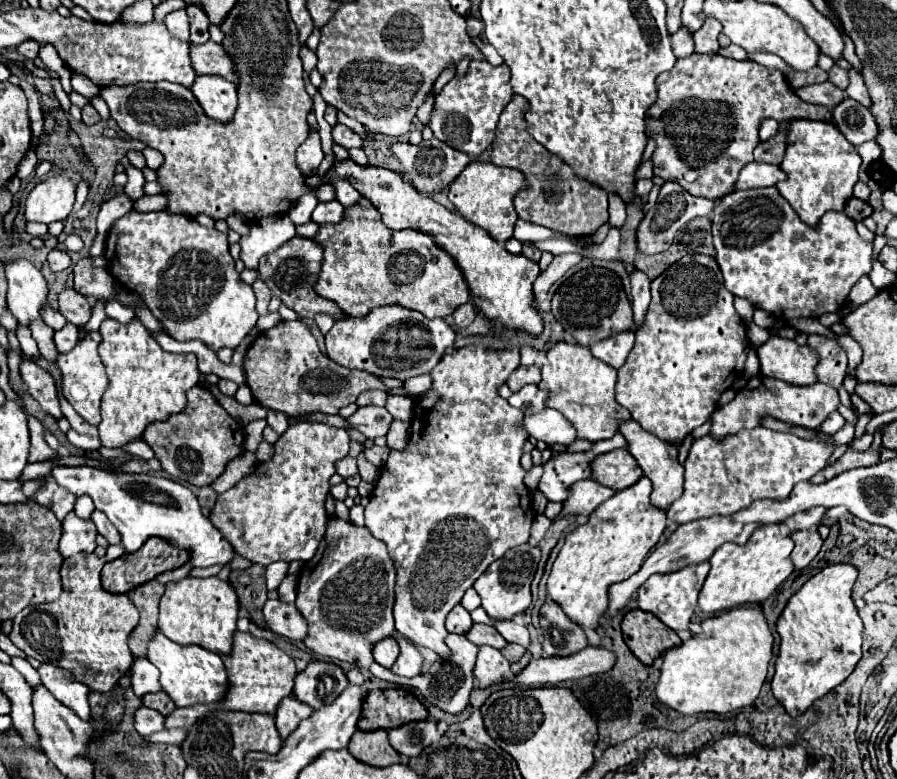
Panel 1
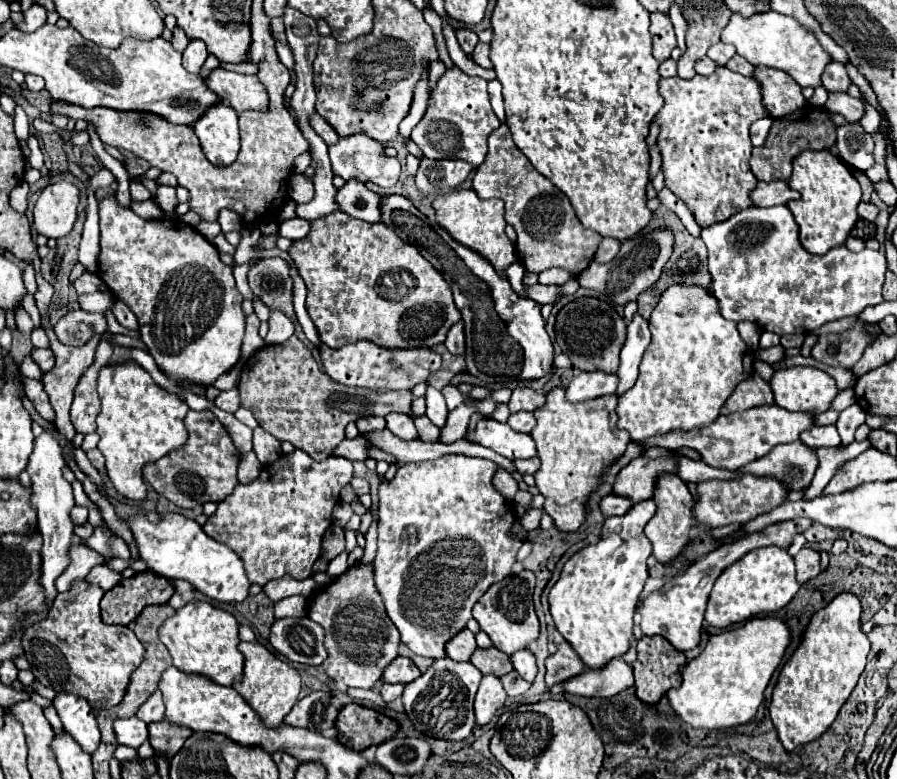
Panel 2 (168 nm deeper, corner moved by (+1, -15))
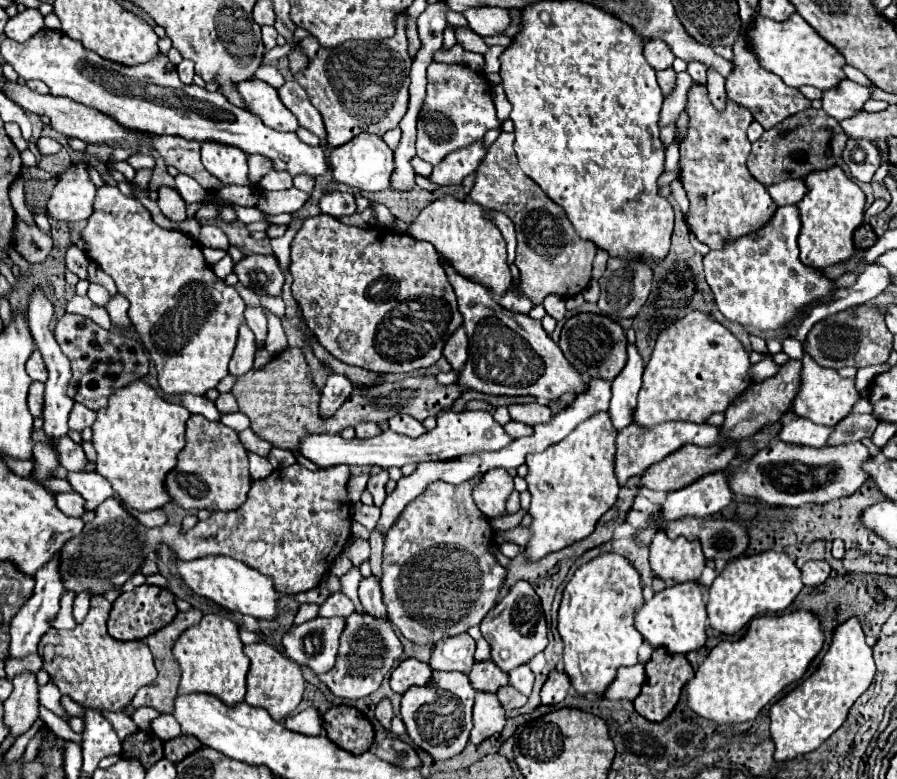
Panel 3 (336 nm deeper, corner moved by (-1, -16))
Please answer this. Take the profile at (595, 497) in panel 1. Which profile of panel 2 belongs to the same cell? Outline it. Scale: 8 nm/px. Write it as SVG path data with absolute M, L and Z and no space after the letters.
M608 495L600 501L600 509L606 517L626 515L626 511L630 511L630 507L632 507L630 499L624 499L624 497L618 497L618 495Z

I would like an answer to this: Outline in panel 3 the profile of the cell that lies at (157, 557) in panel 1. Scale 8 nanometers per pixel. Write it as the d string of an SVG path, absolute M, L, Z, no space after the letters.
M142 584L142 586L134 588L132 592L122 592L112 602L112 610L108 616L108 632L116 640L142 640L142 638L150 636L152 632L160 630L162 626L166 626L168 622L172 622L176 612L178 610L174 606L172 592L168 592L166 588L160 588L160 586Z

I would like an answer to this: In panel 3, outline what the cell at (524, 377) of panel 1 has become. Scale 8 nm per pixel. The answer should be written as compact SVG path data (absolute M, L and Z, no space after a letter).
M528 402L528 404L510 404L508 406L512 420L524 422L524 424L540 424L540 422L548 422L550 420L550 408L538 402Z

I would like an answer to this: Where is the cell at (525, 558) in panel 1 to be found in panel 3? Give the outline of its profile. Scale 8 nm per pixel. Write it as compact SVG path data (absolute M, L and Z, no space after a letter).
M526 580L516 582L508 590L508 594L492 608L492 612L488 612L482 618L480 628L482 628L482 636L492 646L492 660L504 672L510 672L512 668L526 664L534 654L542 652L548 644L546 620L544 620L544 612L540 608L540 598L536 596L532 584L528 584Z

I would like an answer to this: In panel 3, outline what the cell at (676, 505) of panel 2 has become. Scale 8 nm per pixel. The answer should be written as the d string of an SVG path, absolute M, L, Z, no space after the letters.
M664 530L656 532L650 544L650 568L662 580L686 582L698 580L704 570L706 558L700 548L700 540L688 540L684 536L668 538Z

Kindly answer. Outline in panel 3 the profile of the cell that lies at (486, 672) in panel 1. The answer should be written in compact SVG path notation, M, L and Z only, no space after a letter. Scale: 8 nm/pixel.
M476 692L474 728L470 734L470 742L480 744L482 740L502 732L504 724L506 724L506 712L498 696L492 696L490 692Z

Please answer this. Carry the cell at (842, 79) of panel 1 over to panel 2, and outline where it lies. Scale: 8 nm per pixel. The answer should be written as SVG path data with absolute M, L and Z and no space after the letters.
M830 95L826 101L826 109L830 113L844 115L846 123L858 123L864 117L864 103L850 95Z

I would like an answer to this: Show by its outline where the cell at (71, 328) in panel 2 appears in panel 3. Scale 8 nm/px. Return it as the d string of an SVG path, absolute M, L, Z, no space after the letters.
M64 314L54 328L54 338L58 346L62 348L62 352L72 362L72 380L70 380L68 396L72 396L76 402L92 410L106 406L108 396L116 388L122 388L148 374L150 358L148 358L146 348L142 348L140 342L124 334L104 330L102 326L98 326L94 320L86 316Z

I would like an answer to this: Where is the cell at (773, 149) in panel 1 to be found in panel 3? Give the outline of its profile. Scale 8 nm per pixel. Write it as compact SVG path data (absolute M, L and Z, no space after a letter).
M808 108L796 116L788 116L784 122L766 130L764 136L752 144L748 170L766 188L788 178L804 178L814 170L824 170L838 164L846 140L848 136L840 128L838 120L832 120L832 116L828 116L824 110Z

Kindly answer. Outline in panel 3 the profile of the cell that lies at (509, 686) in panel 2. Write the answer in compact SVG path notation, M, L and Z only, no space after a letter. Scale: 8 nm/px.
M506 684L504 688L500 688L500 692L496 692L496 696L500 698L500 702L502 702L502 706L504 706L506 710L520 708L520 706L524 706L526 700L528 700L522 692L516 692L510 684Z

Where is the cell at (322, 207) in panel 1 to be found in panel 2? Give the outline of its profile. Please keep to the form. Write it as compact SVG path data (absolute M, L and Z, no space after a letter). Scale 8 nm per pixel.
M292 217L292 219L286 219L278 225L278 233L280 237L286 237L286 239L302 239L306 235L306 231L310 231L310 221L306 219L298 219L298 217Z

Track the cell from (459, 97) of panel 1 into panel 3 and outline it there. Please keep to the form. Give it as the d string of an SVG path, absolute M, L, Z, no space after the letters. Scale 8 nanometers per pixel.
M430 64L428 66L428 94L418 118L418 140L416 140L416 154L430 164L438 164L440 160L444 160L444 156L448 156L454 150L460 148L468 148L468 144L474 144L476 140L482 140L484 134L488 130L498 130L500 128L500 120L496 116L494 110L494 102L492 102L492 90L490 90L490 82L486 80L486 76L482 72L476 72L468 66L460 66L460 64Z

